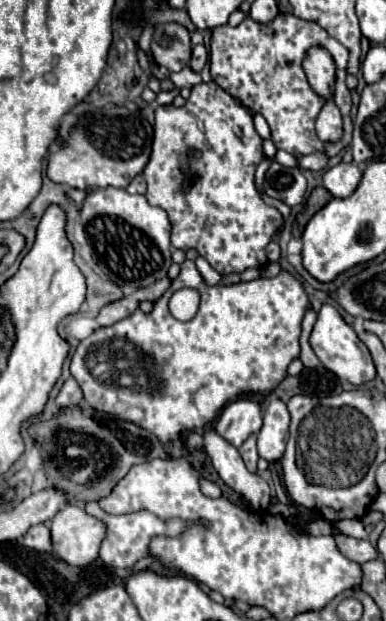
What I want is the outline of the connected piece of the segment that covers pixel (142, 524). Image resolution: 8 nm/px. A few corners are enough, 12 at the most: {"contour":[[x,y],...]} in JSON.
{"contour":[[99,503],[85,511],[105,523],[99,557],[131,569],[147,555],[153,535],[179,535],[179,519],[165,523],[149,511],[109,515]]}

